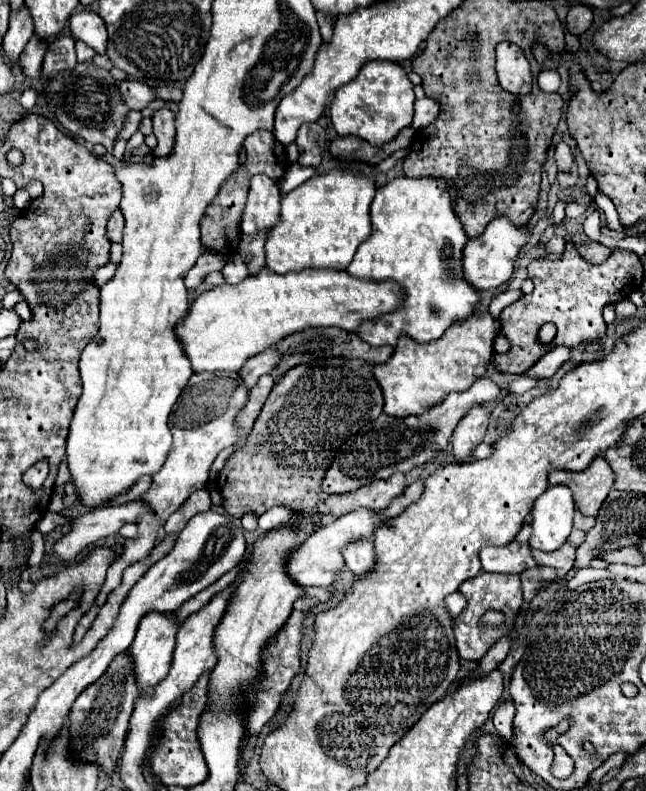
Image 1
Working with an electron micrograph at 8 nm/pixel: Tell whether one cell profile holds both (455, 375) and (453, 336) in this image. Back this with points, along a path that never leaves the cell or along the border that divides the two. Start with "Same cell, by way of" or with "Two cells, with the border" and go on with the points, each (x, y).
Same cell, by way of (452, 365)

